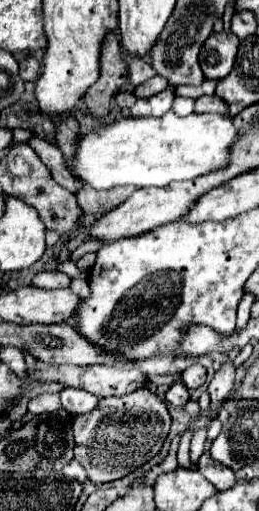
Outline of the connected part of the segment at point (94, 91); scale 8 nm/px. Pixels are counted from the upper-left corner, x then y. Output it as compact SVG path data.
M114 30L106 34L106 42L110 46L102 46L100 52L100 78L84 94L84 104L92 110L94 116L104 116L108 112L112 96L126 82L126 64L122 60L120 42Z

